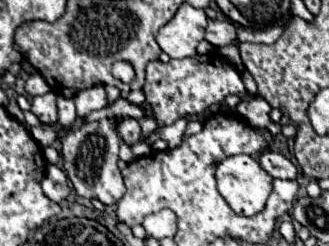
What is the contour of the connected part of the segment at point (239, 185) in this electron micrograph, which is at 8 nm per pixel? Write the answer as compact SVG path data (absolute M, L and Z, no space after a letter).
M234 155L228 157L226 161L222 161L218 165L216 171L216 179L218 179L218 191L220 195L226 199L226 203L240 215L244 217L252 217L256 213L260 213L260 209L266 207L266 199L272 193L272 177L260 167L260 163L250 157L250 155Z

